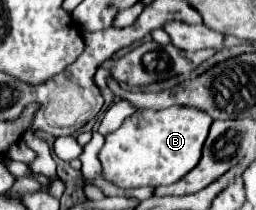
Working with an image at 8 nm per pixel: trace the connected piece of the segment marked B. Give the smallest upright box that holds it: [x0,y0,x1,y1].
[100,107,210,189]

